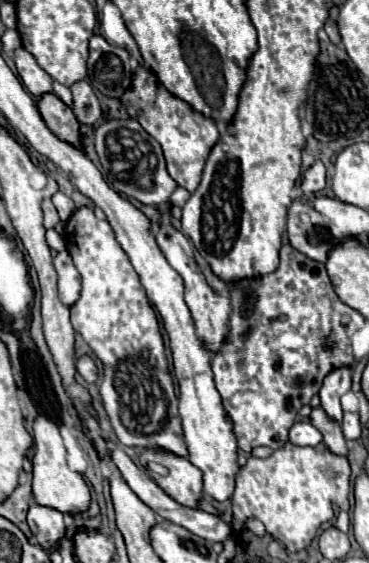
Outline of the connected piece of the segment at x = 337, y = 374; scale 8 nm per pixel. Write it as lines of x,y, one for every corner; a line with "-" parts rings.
342,367
338,371
332,371
322,385
320,391
320,401
322,401
322,409
328,415
328,419
340,423
342,421
342,405
340,405
340,397
344,393
348,393
352,387
352,371
348,367

